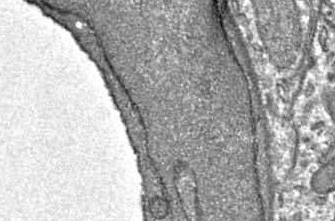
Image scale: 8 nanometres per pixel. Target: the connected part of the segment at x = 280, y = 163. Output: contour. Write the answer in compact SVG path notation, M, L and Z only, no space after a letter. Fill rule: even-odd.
M256 80L256 89L265 118L271 186L283 182L295 162L297 132L290 119L273 113L269 107L269 89Z

